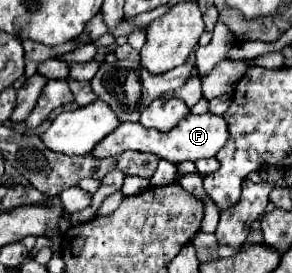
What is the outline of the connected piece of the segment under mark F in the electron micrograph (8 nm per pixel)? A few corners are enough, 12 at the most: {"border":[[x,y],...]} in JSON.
{"border":[[189,113],[171,133],[119,123],[95,159],[125,151],[171,163],[215,157],[229,139],[223,117]]}

